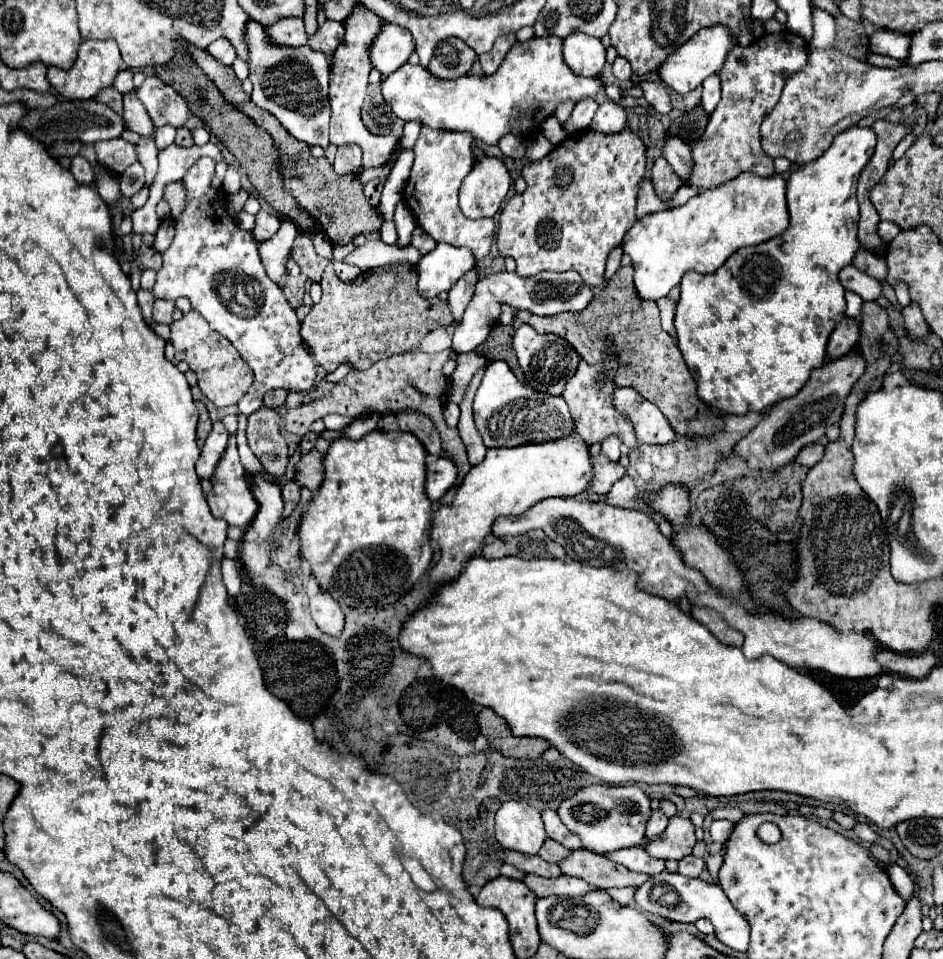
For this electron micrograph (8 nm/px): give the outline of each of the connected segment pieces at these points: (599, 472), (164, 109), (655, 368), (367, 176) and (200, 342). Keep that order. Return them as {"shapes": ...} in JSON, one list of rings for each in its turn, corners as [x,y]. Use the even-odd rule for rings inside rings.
{"shapes":[[[[597,454],[597,456],[591,456],[591,462],[593,462],[593,480],[589,484],[589,488],[601,496],[605,496],[611,486],[623,478],[625,474],[625,468],[619,464],[619,462],[611,462],[607,460],[603,454]]],[[[149,76],[141,88],[137,88],[139,100],[145,104],[153,124],[161,126],[183,126],[191,116],[189,104],[171,86],[167,86],[157,76]]],[[[621,266],[603,290],[581,312],[563,312],[557,316],[535,316],[517,310],[517,318],[531,324],[539,334],[551,332],[565,338],[587,364],[605,362],[613,366],[615,384],[631,386],[641,396],[657,404],[675,434],[681,438],[709,440],[725,430],[721,414],[713,412],[699,396],[697,384],[689,374],[675,338],[659,324],[659,310],[653,300],[641,300],[633,284],[633,266]]],[[[401,146],[395,150],[395,154],[393,154],[393,158],[391,158],[389,166],[381,166],[381,168],[377,168],[377,170],[361,168],[361,170],[359,170],[359,174],[357,174],[359,182],[361,182],[361,184],[367,184],[369,180],[375,180],[375,178],[381,178],[381,176],[389,176],[389,170],[391,170],[391,166],[393,166],[393,162],[395,162],[395,158],[397,158],[397,154],[399,154],[399,152],[401,152]]],[[[197,310],[187,312],[181,320],[171,324],[171,344],[175,348],[175,358],[189,364],[189,368],[199,378],[201,392],[217,408],[237,404],[245,396],[245,392],[251,388],[253,384],[251,368],[241,360],[239,352],[227,338],[219,336],[217,332],[209,328],[209,324],[203,320],[203,316]]]]}

